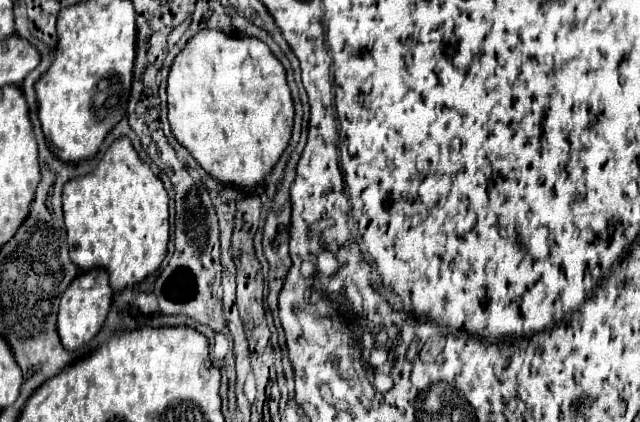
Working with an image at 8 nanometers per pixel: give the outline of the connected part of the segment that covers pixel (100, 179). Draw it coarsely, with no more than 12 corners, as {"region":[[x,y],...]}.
{"region":[[128,138],[64,186],[70,260],[122,292],[168,252],[168,194]]}

